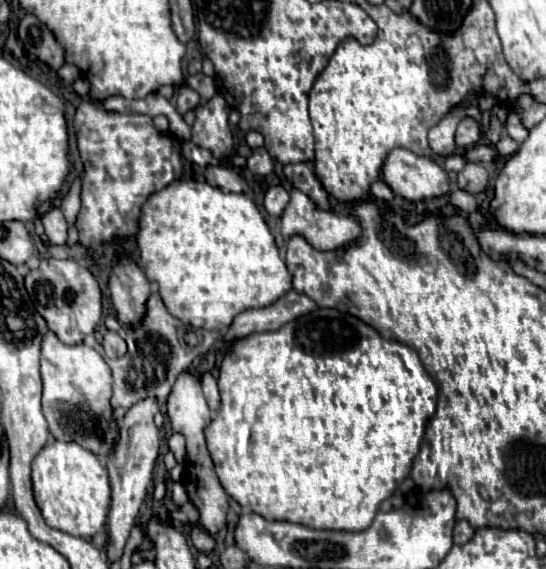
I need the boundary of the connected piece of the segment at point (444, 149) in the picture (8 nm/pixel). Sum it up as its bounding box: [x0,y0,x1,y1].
[428,107,480,157]

